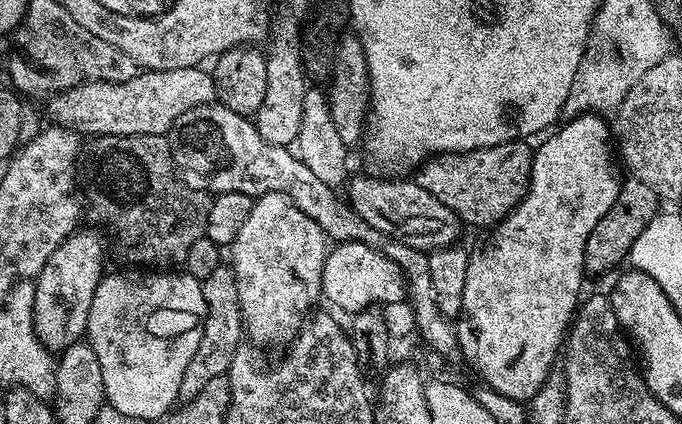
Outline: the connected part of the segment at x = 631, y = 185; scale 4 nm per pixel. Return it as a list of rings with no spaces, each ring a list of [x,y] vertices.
[[[628,178],[621,183],[618,190],[618,198],[614,198],[614,206],[598,218],[598,226],[590,230],[586,238],[586,250],[584,251],[584,271],[589,277],[600,276],[611,268],[616,268],[620,263],[628,260],[628,252],[634,246],[634,238],[650,226],[656,213],[661,211],[662,201],[658,193],[651,189],[645,182]]]

